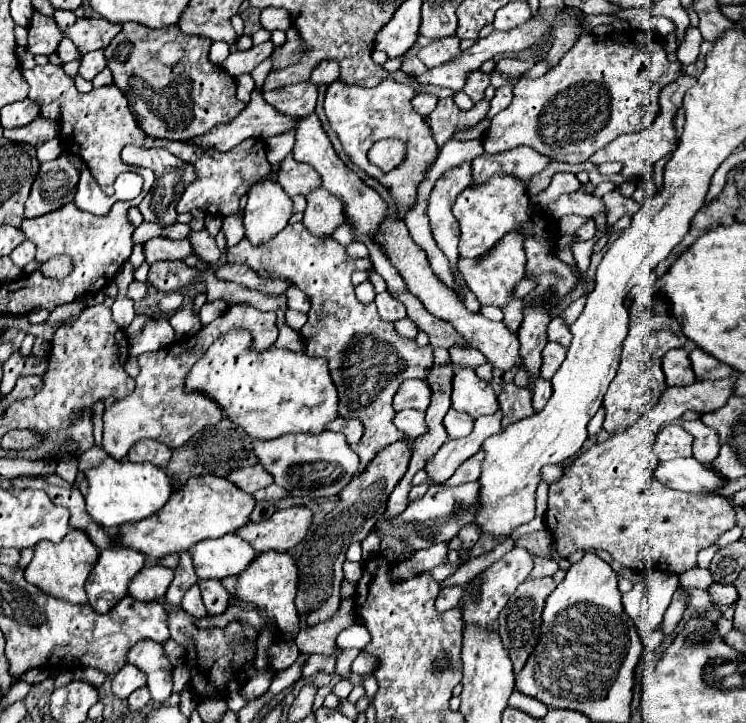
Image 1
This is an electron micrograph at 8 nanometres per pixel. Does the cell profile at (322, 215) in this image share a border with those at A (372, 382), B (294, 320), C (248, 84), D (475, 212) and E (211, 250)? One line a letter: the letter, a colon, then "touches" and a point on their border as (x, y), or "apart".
A: touches (314, 234)
B: apart
C: apart
D: apart
E: apart

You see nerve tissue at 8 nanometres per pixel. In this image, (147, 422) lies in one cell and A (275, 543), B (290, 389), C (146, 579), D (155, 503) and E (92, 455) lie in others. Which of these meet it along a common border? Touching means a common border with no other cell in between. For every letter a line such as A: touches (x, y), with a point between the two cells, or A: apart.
A: apart
B: touches (203, 355)
C: apart
D: touches (116, 458)
E: touches (104, 451)

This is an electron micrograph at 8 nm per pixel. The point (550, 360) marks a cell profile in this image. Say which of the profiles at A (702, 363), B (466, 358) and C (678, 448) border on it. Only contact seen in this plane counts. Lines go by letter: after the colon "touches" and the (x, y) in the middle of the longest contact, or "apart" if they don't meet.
A: apart
B: apart
C: apart

